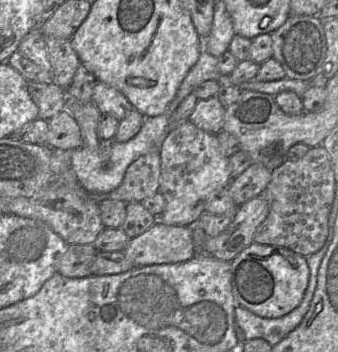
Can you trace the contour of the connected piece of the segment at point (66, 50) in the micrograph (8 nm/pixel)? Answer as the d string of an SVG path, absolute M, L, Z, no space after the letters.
M45 36L45 42L53 66L53 83L67 90L81 65L78 55L73 50L70 40Z

